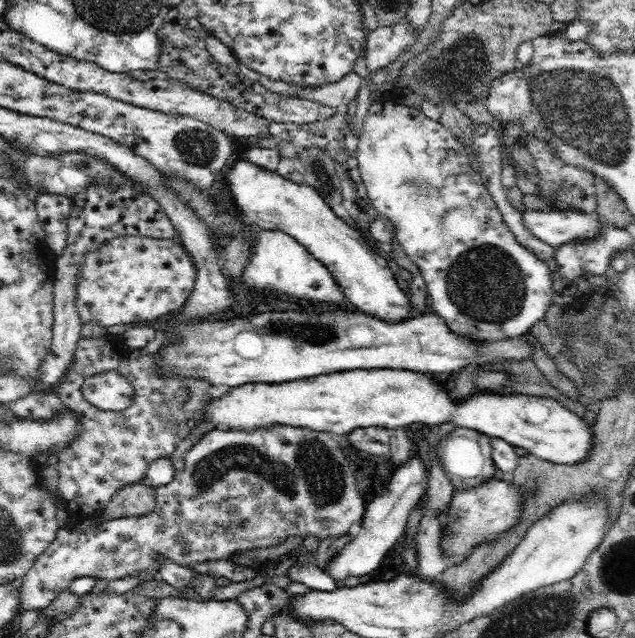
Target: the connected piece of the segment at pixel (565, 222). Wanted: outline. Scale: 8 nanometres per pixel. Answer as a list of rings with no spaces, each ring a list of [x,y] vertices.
[[[529,210],[521,214],[523,223],[539,240],[557,248],[571,240],[589,240],[599,234],[598,213]]]

